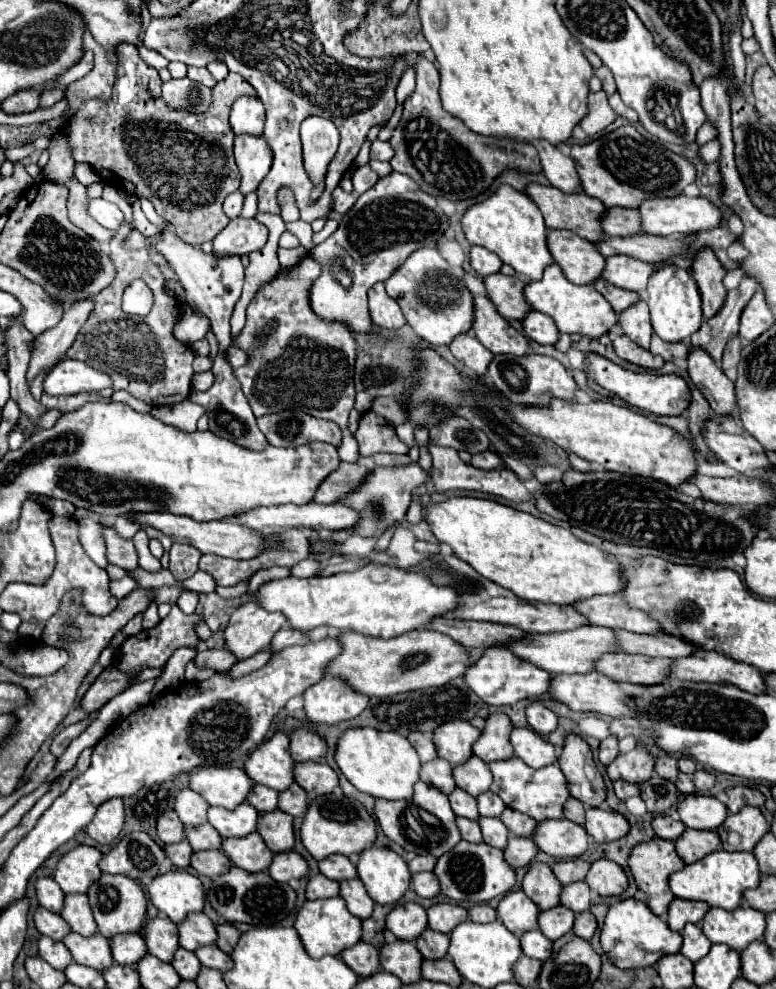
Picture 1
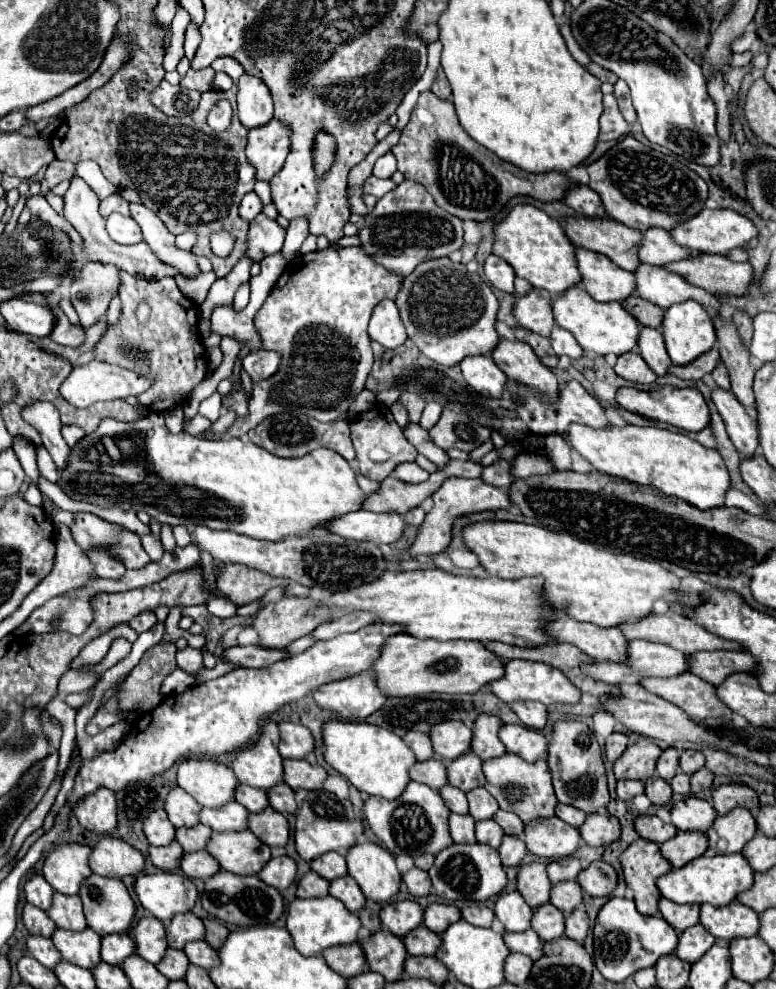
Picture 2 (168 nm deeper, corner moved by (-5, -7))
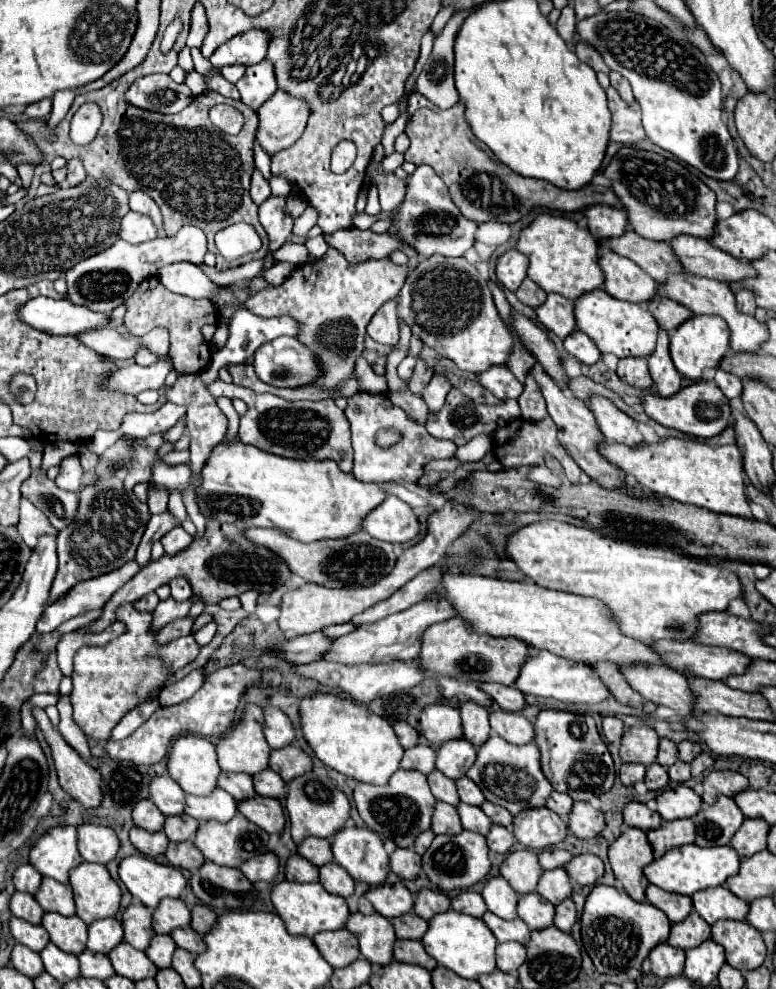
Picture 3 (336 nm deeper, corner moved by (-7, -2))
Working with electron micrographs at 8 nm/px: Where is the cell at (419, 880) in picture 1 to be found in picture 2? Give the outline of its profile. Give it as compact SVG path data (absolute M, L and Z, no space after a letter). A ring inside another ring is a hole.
M413 867L411 871L403 873L403 883L407 885L409 893L413 897L427 897L431 893L431 879L429 879L429 873Z

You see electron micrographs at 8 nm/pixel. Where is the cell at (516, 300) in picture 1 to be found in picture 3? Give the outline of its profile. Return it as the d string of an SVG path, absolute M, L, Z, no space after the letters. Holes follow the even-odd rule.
M549 294L547 302L535 312L537 320L559 338L567 338L573 330L577 330L577 324L573 320L573 300L567 300L559 294Z

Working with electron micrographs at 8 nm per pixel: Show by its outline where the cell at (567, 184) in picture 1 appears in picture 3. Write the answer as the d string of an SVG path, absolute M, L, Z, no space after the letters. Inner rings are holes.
M591 206L583 212L589 220L589 232L599 240L609 240L621 236L627 228L627 214L611 206Z

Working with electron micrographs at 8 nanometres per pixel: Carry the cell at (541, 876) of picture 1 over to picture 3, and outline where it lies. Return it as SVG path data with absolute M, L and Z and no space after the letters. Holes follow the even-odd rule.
M517 850L507 854L499 870L501 876L509 882L509 886L519 894L535 892L539 876L543 874L537 862L537 854L533 850Z

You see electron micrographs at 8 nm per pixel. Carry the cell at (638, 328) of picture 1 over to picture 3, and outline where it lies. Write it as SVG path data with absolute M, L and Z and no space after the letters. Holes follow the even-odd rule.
M661 330L657 338L657 348L649 356L649 372L657 386L657 396L673 396L681 390L681 374L677 374L673 360L669 356L669 332Z

